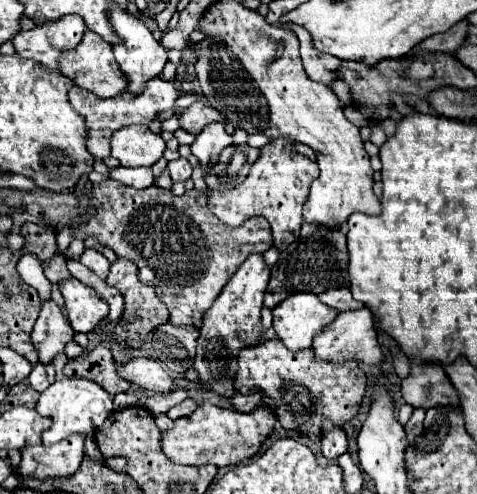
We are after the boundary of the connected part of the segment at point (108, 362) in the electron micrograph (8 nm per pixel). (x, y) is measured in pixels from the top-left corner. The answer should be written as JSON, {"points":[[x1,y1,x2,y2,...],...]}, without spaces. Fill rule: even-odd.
{"points":[[99,345,93,351,85,351,81,357,69,359,65,369,63,369,63,375,67,375,67,377,85,377,85,379,97,381,111,395,123,393,131,387,131,383,127,383,125,379,119,377,113,355,105,345]]}

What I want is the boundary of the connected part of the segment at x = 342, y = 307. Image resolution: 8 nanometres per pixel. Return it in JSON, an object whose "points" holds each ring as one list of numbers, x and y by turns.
{"points":[[341,287,341,289,327,289,327,293,321,293,319,299,337,309,337,311,349,311,349,309,363,309,365,305,361,301,355,301,351,291,347,287]]}

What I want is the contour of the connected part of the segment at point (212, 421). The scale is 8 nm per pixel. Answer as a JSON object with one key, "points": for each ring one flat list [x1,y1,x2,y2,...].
{"points":[[201,403,195,409,195,413,175,419,173,429,163,433,161,447,171,461,181,465,213,463,217,467,227,467,255,455,261,443,273,431,273,423,275,423,275,415,267,407,257,407,251,413,241,413,241,411,217,407,213,403]]}

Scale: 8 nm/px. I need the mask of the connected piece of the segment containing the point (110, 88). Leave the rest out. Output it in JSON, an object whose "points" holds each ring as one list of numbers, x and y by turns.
{"points":[[89,29,85,31,83,41,71,53,63,53,63,57,59,57,59,69,75,85,95,93,97,97,115,97,115,95,123,93,127,89,127,85,129,85,125,73,119,69,117,61,113,59,111,45,107,41,103,41,97,33,89,31]]}

